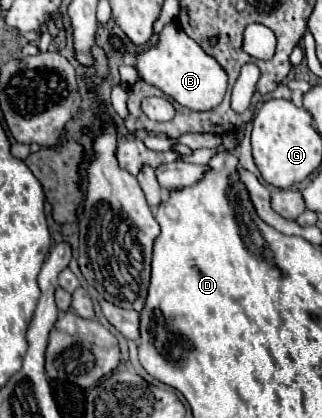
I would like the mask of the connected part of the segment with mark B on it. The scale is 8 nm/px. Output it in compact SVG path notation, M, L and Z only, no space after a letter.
M176 24L164 26L158 44L140 50L134 56L136 56L134 68L138 70L140 80L160 88L164 94L172 96L178 104L190 110L212 110L222 102L226 94L228 76L224 74L222 66L212 56L204 54L204 50Z

